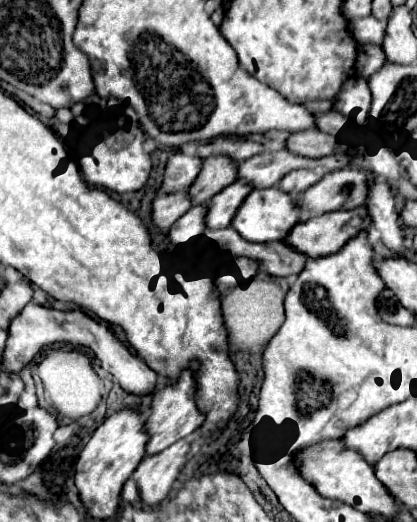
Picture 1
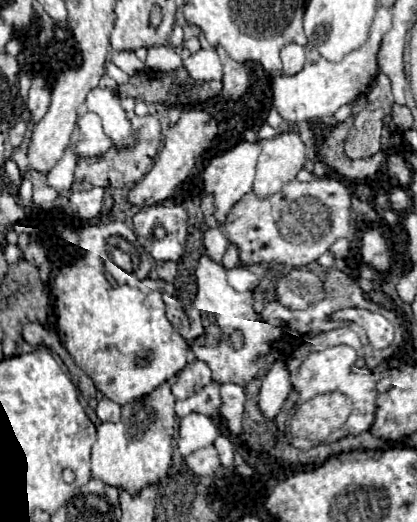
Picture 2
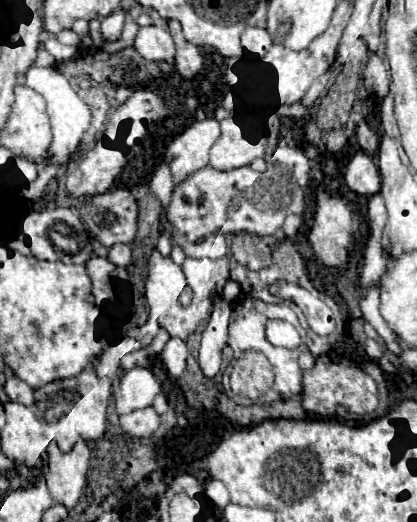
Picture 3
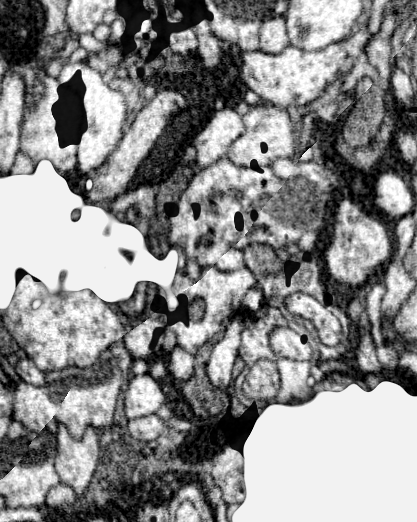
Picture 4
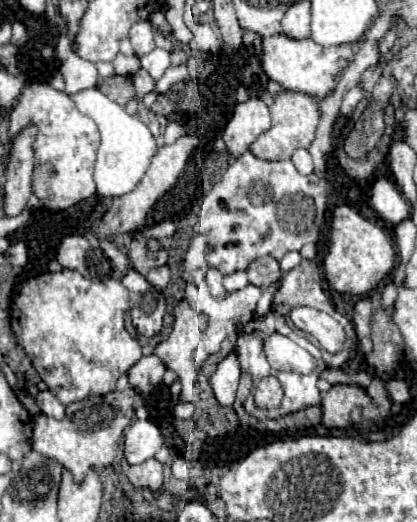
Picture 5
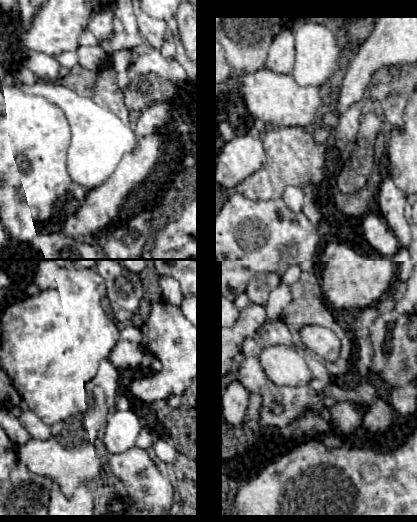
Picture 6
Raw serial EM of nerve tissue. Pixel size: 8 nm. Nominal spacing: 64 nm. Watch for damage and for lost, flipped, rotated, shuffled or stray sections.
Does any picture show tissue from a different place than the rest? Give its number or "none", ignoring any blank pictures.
1

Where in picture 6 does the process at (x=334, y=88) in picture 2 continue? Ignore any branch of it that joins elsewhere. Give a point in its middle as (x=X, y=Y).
(x=272, y=97)

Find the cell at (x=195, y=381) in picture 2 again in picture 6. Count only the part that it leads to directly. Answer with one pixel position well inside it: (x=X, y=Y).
(x=126, y=354)

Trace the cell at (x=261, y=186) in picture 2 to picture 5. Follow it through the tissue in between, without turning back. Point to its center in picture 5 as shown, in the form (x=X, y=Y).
(x=296, y=115)

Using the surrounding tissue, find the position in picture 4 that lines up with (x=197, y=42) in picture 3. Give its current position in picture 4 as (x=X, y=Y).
(x=219, y=38)

